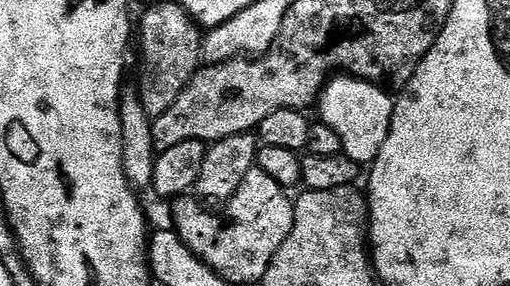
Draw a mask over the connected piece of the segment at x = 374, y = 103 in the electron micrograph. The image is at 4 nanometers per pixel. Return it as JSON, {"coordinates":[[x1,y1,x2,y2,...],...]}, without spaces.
{"coordinates":[[334,76,327,81,326,89,316,103,316,110,322,113,319,114,320,121,336,131,336,136,340,136,342,153,356,163,372,164,380,148,384,148,384,140,388,140,395,99,389,98,385,92,381,85,365,82,362,78]]}

